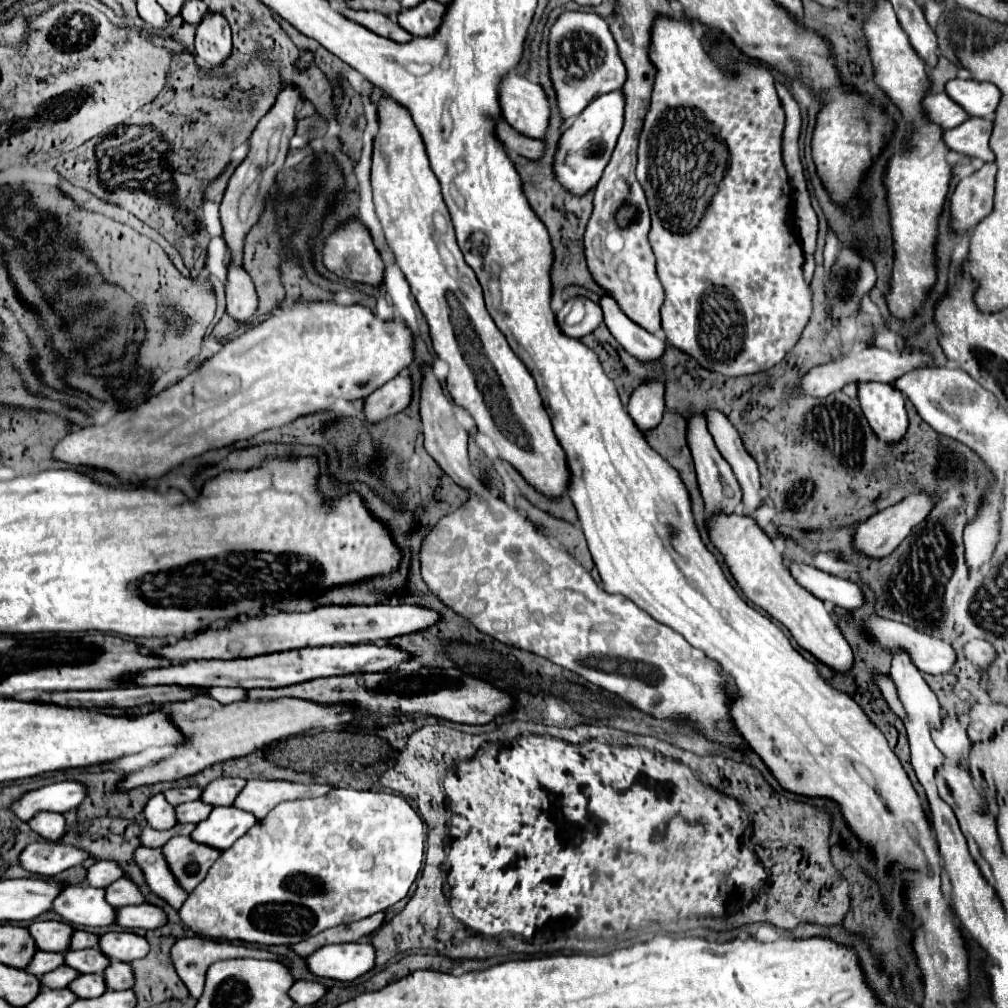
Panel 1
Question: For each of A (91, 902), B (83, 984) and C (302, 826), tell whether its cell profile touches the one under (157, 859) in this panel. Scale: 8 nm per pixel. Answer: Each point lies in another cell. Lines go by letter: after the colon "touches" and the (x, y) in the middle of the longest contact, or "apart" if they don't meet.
A: apart
B: apart
C: touches (184, 900)

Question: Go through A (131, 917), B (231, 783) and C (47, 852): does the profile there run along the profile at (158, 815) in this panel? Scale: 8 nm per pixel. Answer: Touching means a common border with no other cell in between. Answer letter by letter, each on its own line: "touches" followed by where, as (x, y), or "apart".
A: apart
B: apart
C: apart

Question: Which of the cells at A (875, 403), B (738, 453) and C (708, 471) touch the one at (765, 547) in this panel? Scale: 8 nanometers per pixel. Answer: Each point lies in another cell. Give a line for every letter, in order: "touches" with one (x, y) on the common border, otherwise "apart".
A: apart
B: touches (745, 514)
C: touches (724, 514)

